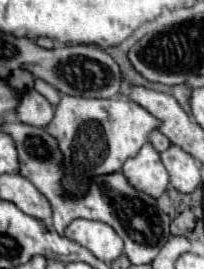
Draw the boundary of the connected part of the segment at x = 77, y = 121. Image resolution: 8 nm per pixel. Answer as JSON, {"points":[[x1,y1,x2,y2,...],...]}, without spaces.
{"points":[[62,96,54,108,54,118,46,132,56,138,62,152,62,190,70,198,88,194,88,182,96,174,120,172,128,158,134,158,148,140,148,134,158,128,158,120,132,100,90,100,76,96]]}

